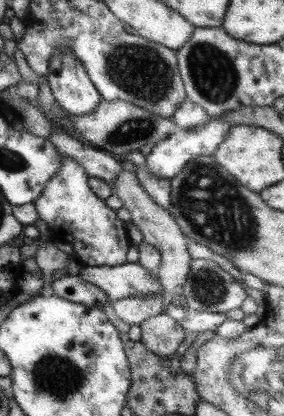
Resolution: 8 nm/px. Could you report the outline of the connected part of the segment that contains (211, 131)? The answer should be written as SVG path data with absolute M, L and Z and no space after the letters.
M221 115L210 117L209 121L202 128L191 128L191 130L179 130L174 128L164 139L158 141L150 150L150 154L146 156L146 169L152 176L159 176L160 178L168 178L172 180L173 176L178 174L182 166L196 158L196 156L210 156L213 155L218 143L221 143L223 136L227 130L232 126L221 118Z

